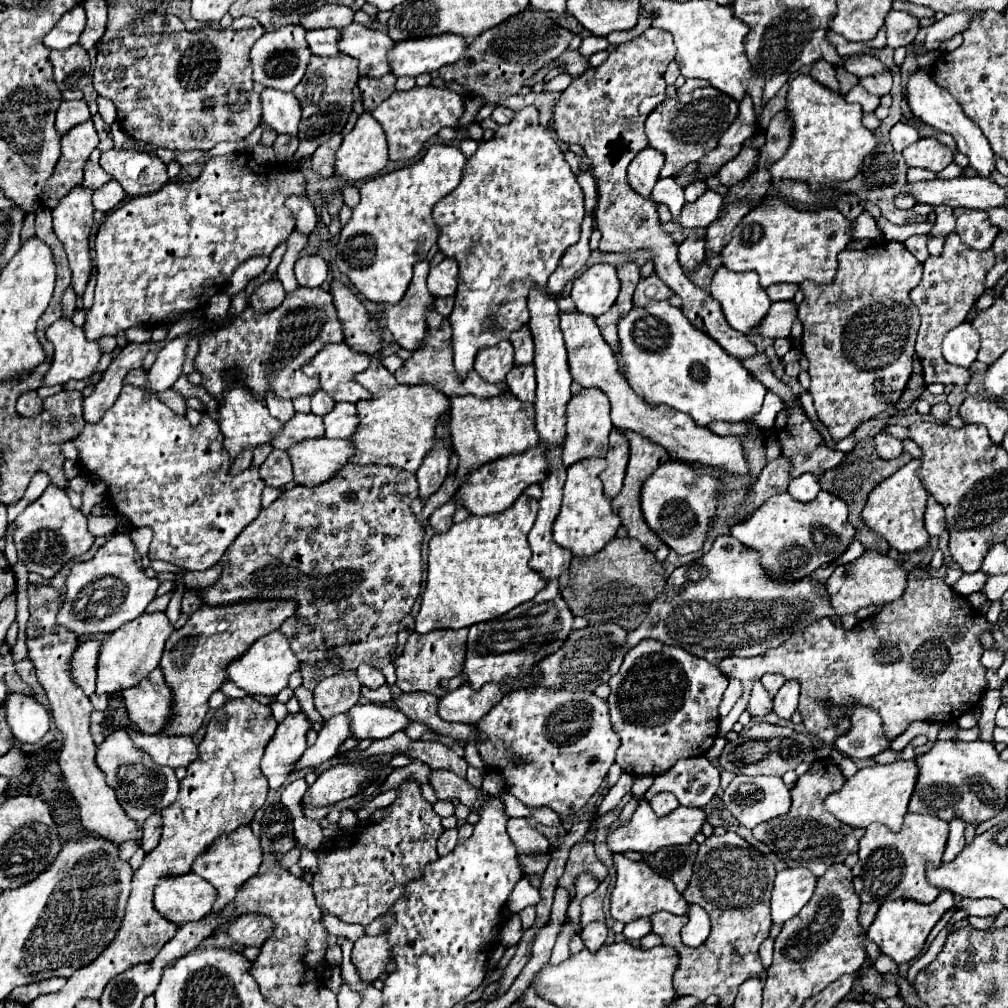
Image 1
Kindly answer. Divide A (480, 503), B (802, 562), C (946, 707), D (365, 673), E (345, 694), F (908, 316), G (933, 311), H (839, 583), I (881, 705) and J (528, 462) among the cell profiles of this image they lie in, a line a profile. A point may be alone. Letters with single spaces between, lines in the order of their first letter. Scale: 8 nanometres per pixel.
A J
B
C I
D
E
F
G
H

